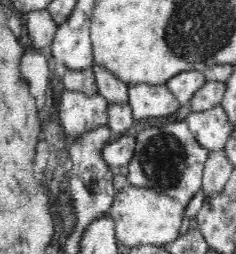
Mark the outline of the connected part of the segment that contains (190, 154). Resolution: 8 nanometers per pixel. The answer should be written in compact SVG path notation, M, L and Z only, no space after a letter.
M185 119L162 126L151 126L135 136L135 151L127 164L128 183L152 189L180 201L185 207L201 187L208 151L196 141Z

